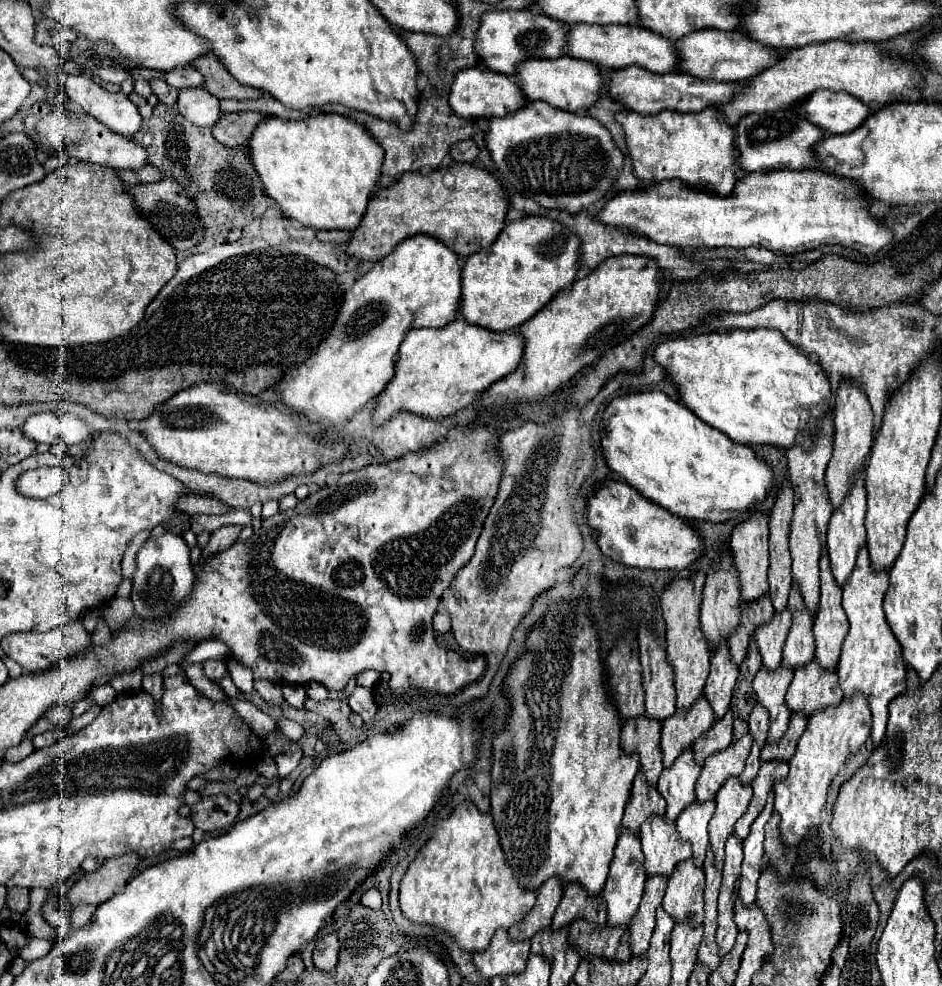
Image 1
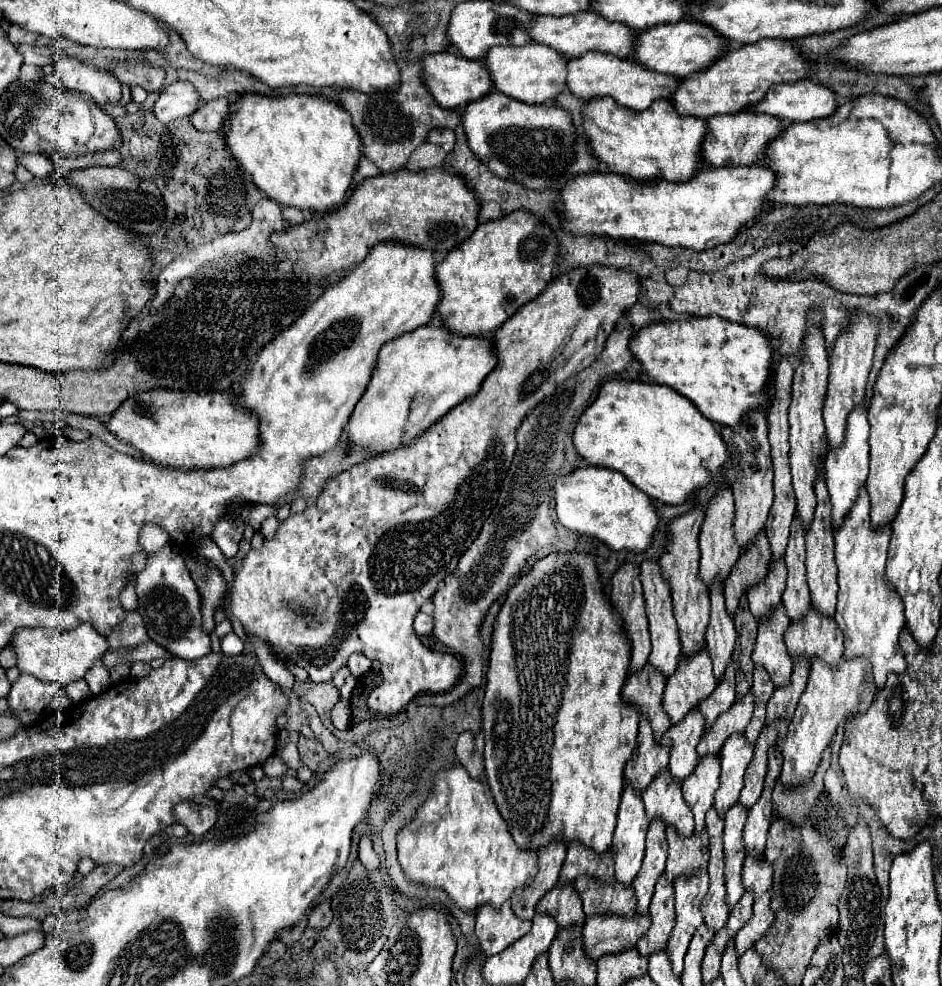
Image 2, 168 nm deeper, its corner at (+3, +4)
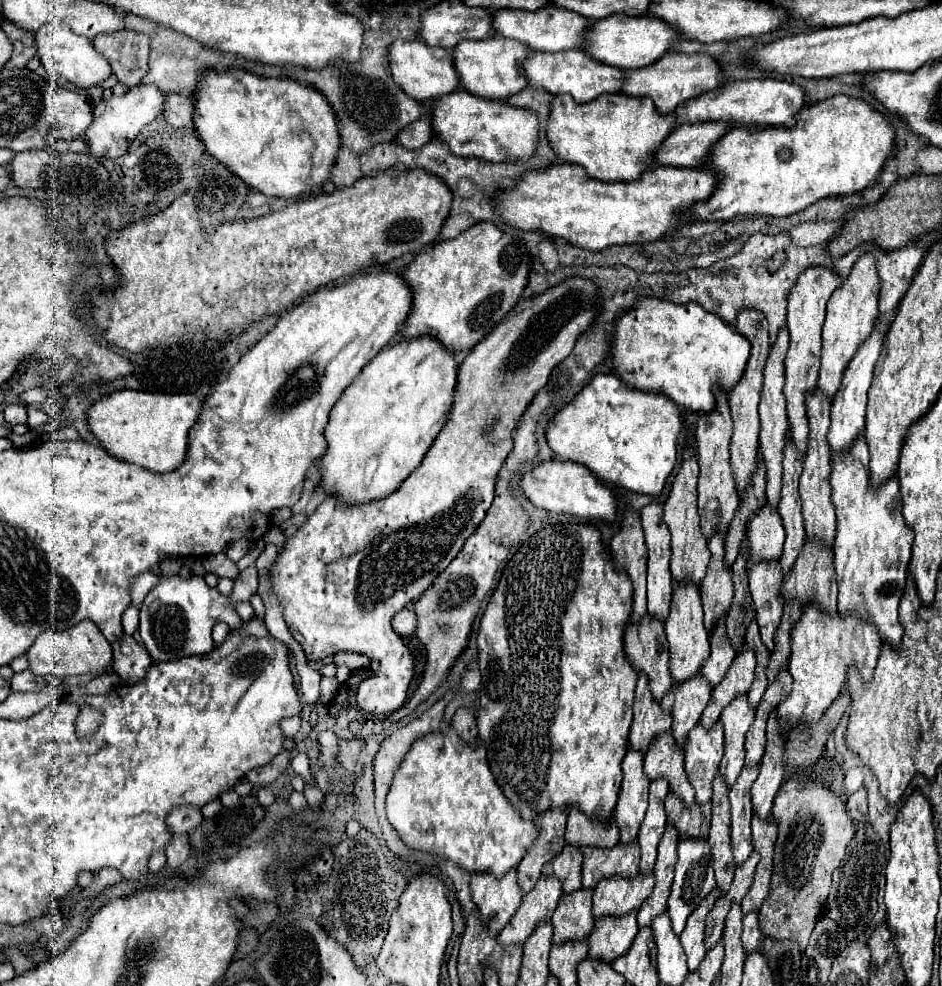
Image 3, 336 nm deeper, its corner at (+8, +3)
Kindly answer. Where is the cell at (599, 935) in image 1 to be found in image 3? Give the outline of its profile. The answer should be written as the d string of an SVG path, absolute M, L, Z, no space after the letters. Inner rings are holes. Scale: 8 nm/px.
M617 842L613 848L583 846L583 888L595 888L597 882L611 874L635 876L639 870L639 844Z

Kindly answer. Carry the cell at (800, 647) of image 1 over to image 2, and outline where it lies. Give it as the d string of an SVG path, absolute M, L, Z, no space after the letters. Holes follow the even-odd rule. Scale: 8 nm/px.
M794 517L792 521L784 561L788 567L788 581L786 581L786 593L782 595L782 605L790 621L802 621L806 617L806 611L810 609L810 591L804 567L804 529L802 525L798 525L798 517Z

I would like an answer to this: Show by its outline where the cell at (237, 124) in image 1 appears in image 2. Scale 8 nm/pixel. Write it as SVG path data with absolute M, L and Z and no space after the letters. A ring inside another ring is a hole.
M228 97L208 101L202 105L202 109L198 109L198 113L194 113L194 117L190 117L190 121L200 131L222 131L224 121L230 117L230 105L232 99Z

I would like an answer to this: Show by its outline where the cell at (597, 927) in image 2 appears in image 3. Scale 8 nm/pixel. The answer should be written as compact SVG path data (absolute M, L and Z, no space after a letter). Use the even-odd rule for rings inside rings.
M637 872L635 878L603 878L595 886L593 910L595 918L601 914L625 914L643 904L655 886L655 876Z

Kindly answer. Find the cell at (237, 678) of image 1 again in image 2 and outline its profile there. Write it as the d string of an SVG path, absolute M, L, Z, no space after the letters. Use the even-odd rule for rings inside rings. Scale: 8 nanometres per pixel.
M228 633L228 635L220 641L220 645L222 645L222 653L224 653L224 655L230 655L230 657L240 655L240 653L244 651L244 643L242 643L242 639L240 639L236 633Z

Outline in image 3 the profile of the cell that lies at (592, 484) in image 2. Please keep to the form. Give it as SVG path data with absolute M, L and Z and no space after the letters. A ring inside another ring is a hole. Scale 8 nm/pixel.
M563 460L541 462L539 466L531 468L521 476L519 490L537 508L543 508L547 512L557 512L557 514L571 514L585 520L601 518L613 522L617 510L615 494L607 486L603 486L599 478L593 476L585 466L573 462L563 462Z

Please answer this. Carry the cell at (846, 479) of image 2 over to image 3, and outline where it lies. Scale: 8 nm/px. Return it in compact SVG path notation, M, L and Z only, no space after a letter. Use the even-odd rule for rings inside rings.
M881 314L875 318L875 324L873 324L873 332L869 334L869 338L859 346L861 350L855 352L855 356L851 358L849 366L845 368L845 374L843 374L843 380L841 380L841 386L833 398L833 404L831 404L831 428L829 428L829 434L827 434L827 440L829 440L829 446L831 450L849 450L857 438L857 434L861 434L861 430L865 428L865 406L867 406L867 390L871 386L871 380L873 380L873 368L875 368L875 362L881 354L881 346L883 346L883 338L885 338L885 322L881 318Z

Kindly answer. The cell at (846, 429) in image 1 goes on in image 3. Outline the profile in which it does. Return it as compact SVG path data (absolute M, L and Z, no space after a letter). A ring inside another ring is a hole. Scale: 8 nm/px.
M863 254L851 268L851 274L843 280L843 286L839 286L833 296L827 302L827 318L823 324L823 354L821 354L821 372L819 372L819 382L817 386L821 392L833 400L841 378L843 370L861 346L865 342L867 334L871 334L871 326L879 314L877 302L879 302L879 290L881 290L881 280L877 274L875 258L873 254Z

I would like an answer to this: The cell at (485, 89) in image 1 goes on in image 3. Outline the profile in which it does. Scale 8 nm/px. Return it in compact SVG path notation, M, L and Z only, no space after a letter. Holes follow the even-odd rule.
M393 40L389 44L389 72L395 80L395 84L409 94L411 98L423 102L423 100L431 100L437 98L439 94L449 94L459 86L459 78L457 78L457 70L453 66L453 58L451 52L445 48L431 48L425 46L425 42L421 40Z

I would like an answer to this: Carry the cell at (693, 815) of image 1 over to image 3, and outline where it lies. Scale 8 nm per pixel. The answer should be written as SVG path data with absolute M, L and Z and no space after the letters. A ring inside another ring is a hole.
M701 722L689 732L685 740L685 770L697 796L695 802L711 800L711 782L717 774L723 754L721 722L705 728Z

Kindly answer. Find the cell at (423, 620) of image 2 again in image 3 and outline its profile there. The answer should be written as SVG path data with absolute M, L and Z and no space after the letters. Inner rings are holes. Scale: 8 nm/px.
M407 606L405 610L401 610L399 614L393 616L393 630L397 630L397 634L401 636L411 636L415 632L415 614L411 610L411 606Z

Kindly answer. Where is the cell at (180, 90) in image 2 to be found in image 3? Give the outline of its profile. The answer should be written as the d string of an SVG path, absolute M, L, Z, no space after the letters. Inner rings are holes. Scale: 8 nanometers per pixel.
M137 86L137 90L129 90L123 96L113 96L109 100L101 100L93 108L93 122L85 130L85 138L89 142L89 156L93 158L117 158L123 156L129 144L135 140L139 130L161 116L165 94L161 94L155 86Z

